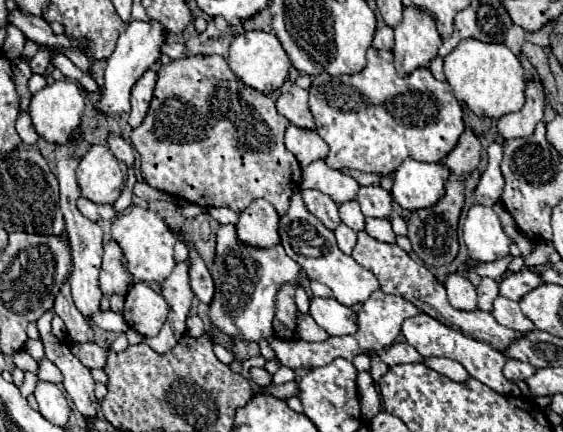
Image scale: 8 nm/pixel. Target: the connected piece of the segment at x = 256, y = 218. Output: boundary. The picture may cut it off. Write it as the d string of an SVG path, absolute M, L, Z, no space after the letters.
M258 198L248 204L248 208L242 212L240 222L236 224L238 240L242 240L248 246L274 246L280 242L278 236L278 214L276 208Z

